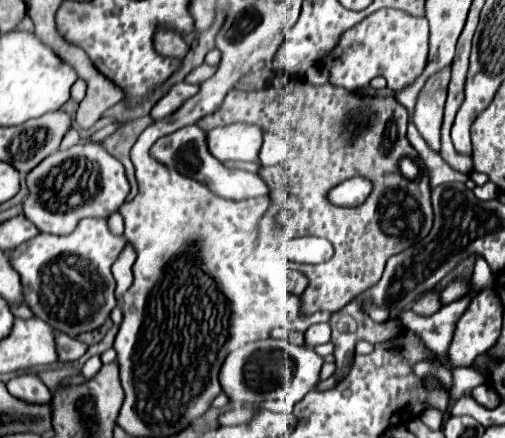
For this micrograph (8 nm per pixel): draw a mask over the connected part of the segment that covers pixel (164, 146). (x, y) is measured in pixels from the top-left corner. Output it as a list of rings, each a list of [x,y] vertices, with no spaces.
[[[182,127],[162,139],[158,139],[152,147],[150,147],[150,157],[160,161],[162,165],[170,167],[170,169],[178,169],[178,173],[184,173],[186,177],[196,179],[198,183],[206,185],[212,193],[216,193],[218,197],[224,199],[232,199],[232,201],[242,201],[242,199],[250,199],[250,197],[260,197],[260,195],[268,195],[268,187],[264,185],[264,181],[258,177],[258,173],[248,173],[248,171],[238,171],[238,169],[228,169],[224,167],[220,161],[216,161],[208,147],[206,147],[206,133],[196,127]]]

